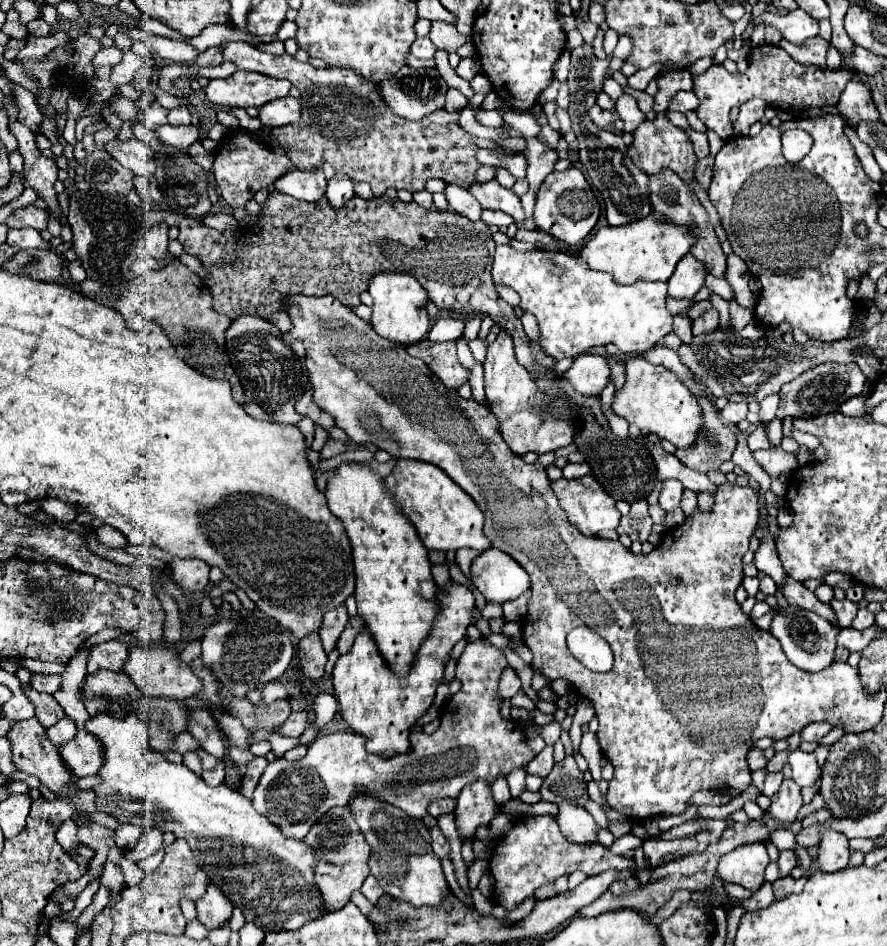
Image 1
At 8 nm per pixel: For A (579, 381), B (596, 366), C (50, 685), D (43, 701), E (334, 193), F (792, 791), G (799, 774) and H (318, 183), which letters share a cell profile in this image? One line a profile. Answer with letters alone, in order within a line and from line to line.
A B
C
D
E
F
G
H

